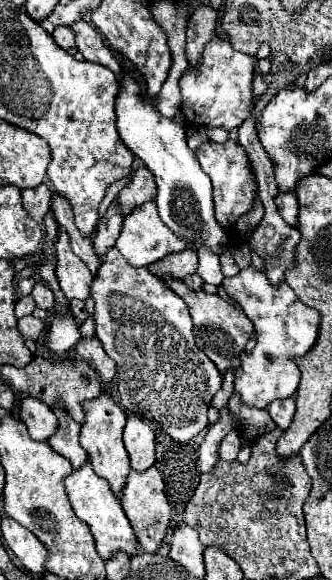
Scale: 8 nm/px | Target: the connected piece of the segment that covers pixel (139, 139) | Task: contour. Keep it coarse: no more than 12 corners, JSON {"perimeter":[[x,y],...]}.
{"perimeter":[[124,72],[116,130],[156,182],[164,224],[194,250],[226,250],[212,184]]}

